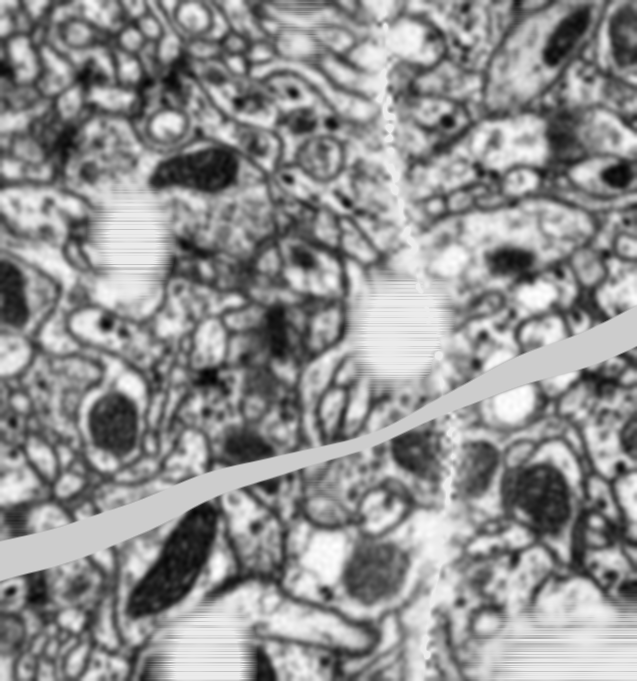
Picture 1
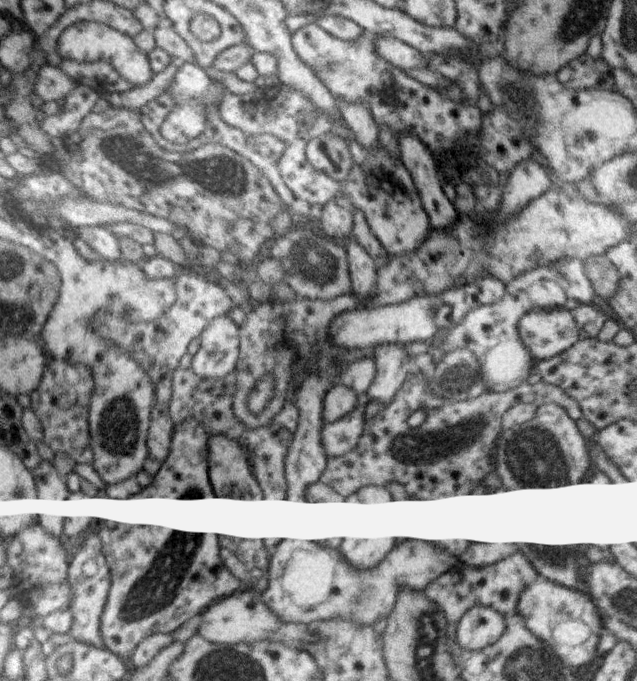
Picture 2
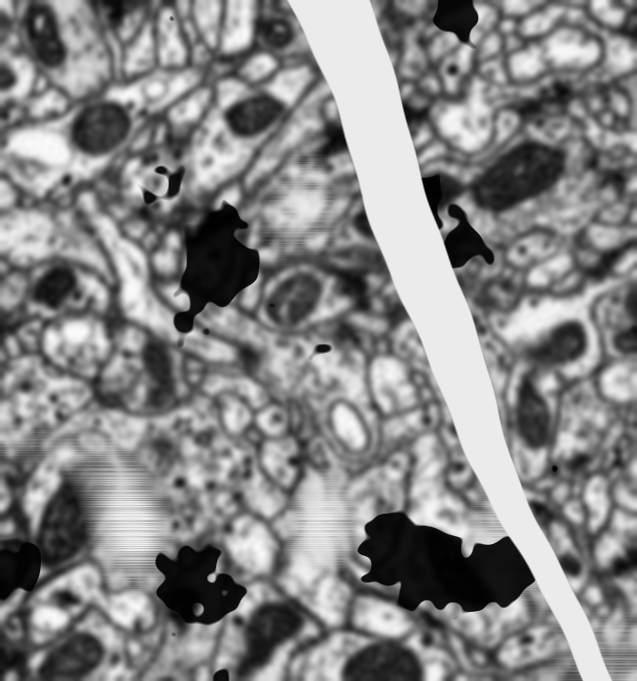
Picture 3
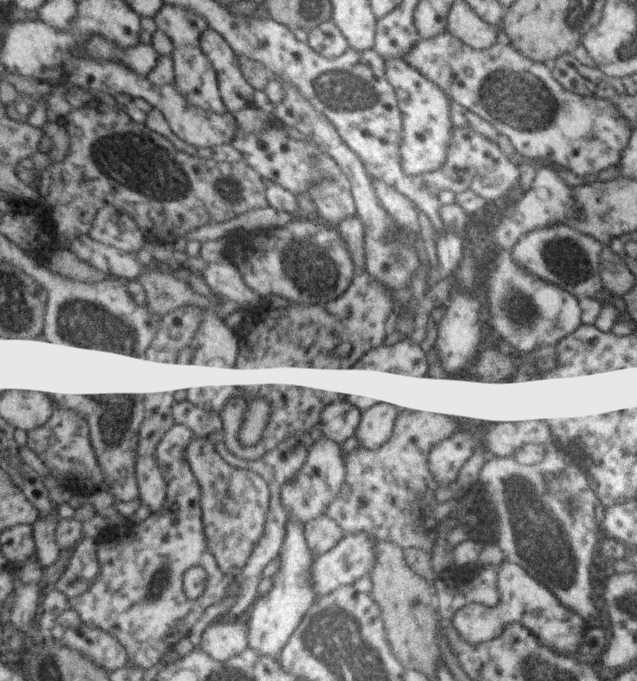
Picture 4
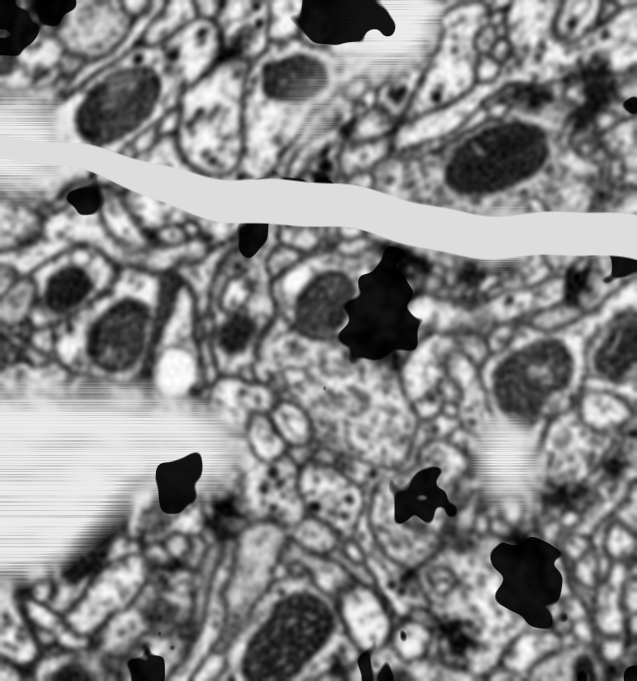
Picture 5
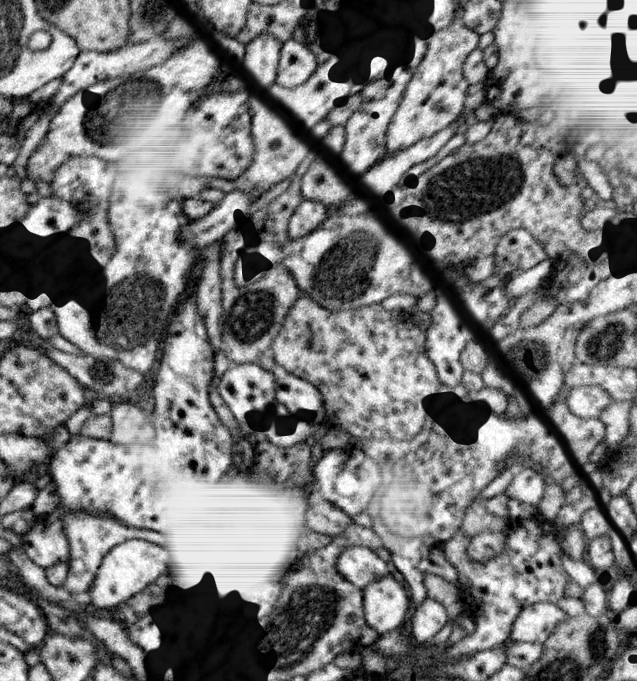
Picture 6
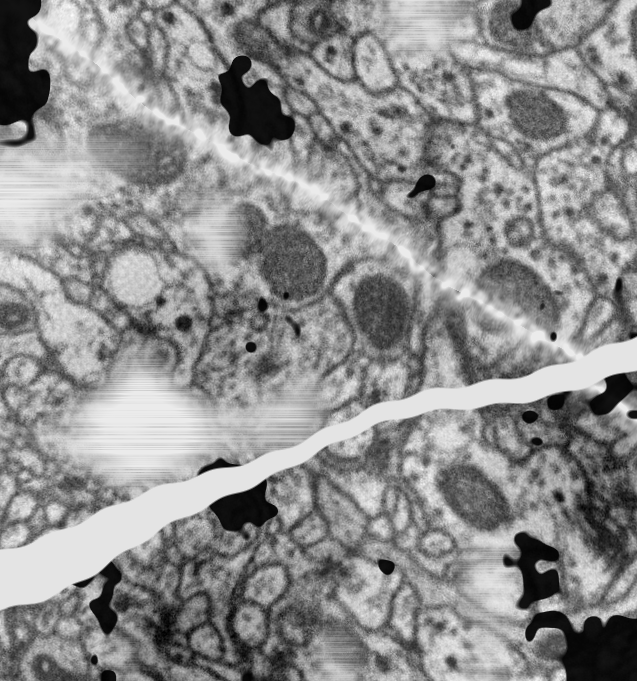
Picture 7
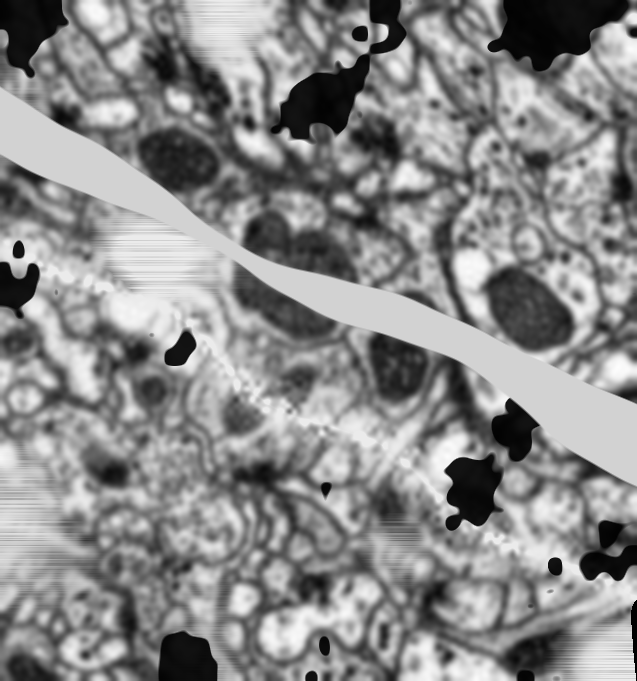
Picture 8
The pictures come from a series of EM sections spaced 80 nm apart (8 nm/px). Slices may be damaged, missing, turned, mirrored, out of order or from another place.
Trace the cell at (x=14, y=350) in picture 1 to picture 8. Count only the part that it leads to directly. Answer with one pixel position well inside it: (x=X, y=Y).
(x=25, y=399)

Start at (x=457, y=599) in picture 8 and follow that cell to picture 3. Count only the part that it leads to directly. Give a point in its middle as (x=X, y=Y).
(x=50, y=611)

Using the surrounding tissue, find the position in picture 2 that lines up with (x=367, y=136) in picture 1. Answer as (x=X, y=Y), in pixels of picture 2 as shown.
(x=370, y=128)

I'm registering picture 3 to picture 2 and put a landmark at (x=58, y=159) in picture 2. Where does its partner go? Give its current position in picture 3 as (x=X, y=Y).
(x=599, y=180)

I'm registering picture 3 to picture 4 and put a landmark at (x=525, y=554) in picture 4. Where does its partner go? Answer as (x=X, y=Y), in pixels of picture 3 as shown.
(x=89, y=541)

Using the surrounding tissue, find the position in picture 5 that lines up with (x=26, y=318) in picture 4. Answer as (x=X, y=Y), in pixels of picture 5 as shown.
(x=606, y=364)

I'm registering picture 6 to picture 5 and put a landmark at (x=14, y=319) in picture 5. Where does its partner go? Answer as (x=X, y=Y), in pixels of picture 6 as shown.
(x=20, y=303)

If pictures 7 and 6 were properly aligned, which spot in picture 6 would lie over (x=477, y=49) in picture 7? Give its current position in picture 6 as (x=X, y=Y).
(x=185, y=35)

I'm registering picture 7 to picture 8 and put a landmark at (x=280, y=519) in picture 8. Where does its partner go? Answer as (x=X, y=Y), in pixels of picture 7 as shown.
(x=297, y=501)

